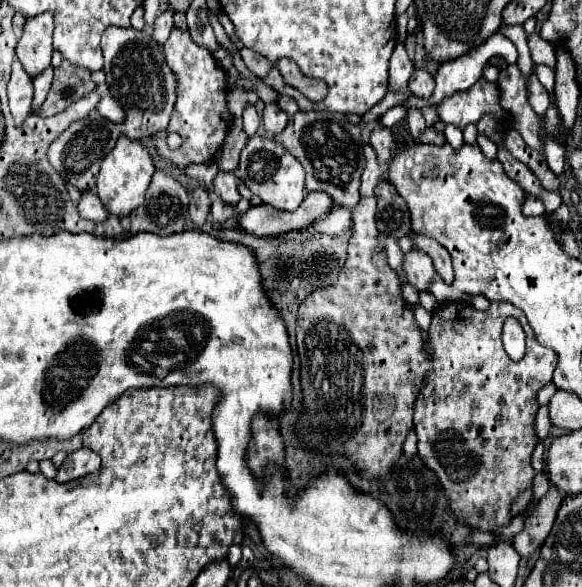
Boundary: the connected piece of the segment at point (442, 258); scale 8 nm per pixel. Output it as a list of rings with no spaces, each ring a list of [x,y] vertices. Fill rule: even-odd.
[[[427,238],[427,252],[433,260],[433,266],[435,266],[437,274],[441,278],[445,278],[445,284],[453,284],[453,266],[451,266],[449,252],[441,244],[433,242],[433,238]]]

